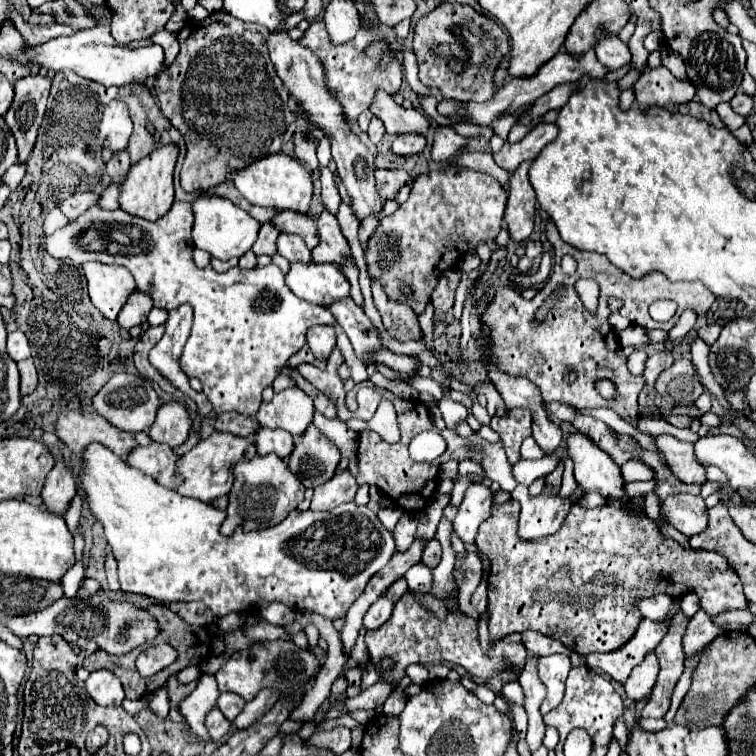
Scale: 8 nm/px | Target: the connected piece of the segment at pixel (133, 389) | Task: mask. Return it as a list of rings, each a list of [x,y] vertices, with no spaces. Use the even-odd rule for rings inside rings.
[[[116,374],[108,380],[108,384],[94,396],[94,408],[100,416],[104,416],[114,426],[126,432],[148,432],[152,420],[156,420],[156,412],[160,408],[158,394],[152,388],[150,380],[132,374]]]

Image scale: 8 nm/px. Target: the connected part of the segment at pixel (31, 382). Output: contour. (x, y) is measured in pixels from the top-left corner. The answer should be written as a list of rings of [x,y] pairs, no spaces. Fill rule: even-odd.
[[[28,358],[24,362],[18,362],[18,370],[20,370],[20,392],[32,394],[34,388],[38,386],[38,372],[36,372],[34,360]]]

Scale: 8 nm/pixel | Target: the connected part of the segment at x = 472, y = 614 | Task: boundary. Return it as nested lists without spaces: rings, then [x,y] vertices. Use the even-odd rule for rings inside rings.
[[[468,552],[466,556],[468,556],[466,560],[458,560],[454,566],[455,570],[460,570],[458,572],[459,608],[464,613],[464,616],[476,620],[478,612],[470,606],[470,596],[472,596],[472,592],[475,592],[481,581],[482,566],[480,566],[480,560],[478,560],[476,554]]]

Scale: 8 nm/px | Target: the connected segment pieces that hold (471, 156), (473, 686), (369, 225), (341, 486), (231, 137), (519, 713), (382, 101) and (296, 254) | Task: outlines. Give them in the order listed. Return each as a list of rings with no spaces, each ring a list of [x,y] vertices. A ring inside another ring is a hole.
[[[462,152],[452,159],[450,166],[480,171],[497,179],[505,188],[509,185],[511,173],[499,168],[490,153]]]
[[[468,678],[468,690],[476,694],[486,704],[493,704],[496,699],[496,693],[493,690],[485,685],[477,685],[471,678]]]
[[[380,214],[368,216],[368,218],[364,218],[364,220],[360,222],[360,242],[362,242],[362,246],[364,246],[364,248],[366,248],[366,242],[368,242],[370,234],[376,230],[378,222],[380,222]]]
[[[348,470],[336,472],[334,478],[324,482],[322,486],[314,488],[314,498],[312,498],[310,510],[332,510],[340,504],[352,502],[356,490],[358,490],[358,482]]]
[[[224,10],[212,12],[212,14],[210,14],[206,20],[202,20],[202,22],[198,22],[198,20],[186,20],[184,26],[182,26],[182,30],[178,32],[180,54],[178,54],[176,60],[156,78],[152,92],[154,92],[154,96],[156,96],[156,100],[158,100],[160,108],[162,108],[162,114],[164,114],[164,116],[172,122],[172,126],[178,128],[178,130],[184,134],[184,138],[186,138],[186,148],[188,148],[188,152],[186,152],[186,160],[184,160],[184,166],[182,166],[182,174],[180,174],[184,192],[188,192],[188,194],[206,192],[206,190],[210,190],[210,188],[226,182],[230,174],[246,168],[246,166],[252,164],[254,160],[260,160],[260,158],[264,158],[264,156],[270,156],[270,154],[280,152],[282,144],[288,142],[288,140],[294,136],[294,132],[296,132],[296,116],[294,116],[294,110],[288,108],[288,98],[290,98],[290,94],[288,94],[288,90],[284,88],[282,80],[276,76],[276,68],[274,68],[274,64],[272,64],[272,60],[270,60],[270,56],[268,56],[268,44],[266,44],[266,40],[268,40],[268,30],[266,30],[264,26],[236,20],[236,18],[232,18],[232,16],[230,16],[228,12],[224,12]]]
[[[512,706],[512,722],[514,722],[514,730],[516,730],[516,738],[526,738],[526,722],[528,722],[528,716],[524,712],[522,706]]]
[[[378,90],[374,96],[374,102],[370,106],[370,112],[374,116],[378,116],[384,126],[386,132],[392,136],[398,134],[422,134],[428,136],[432,124],[426,118],[426,114],[420,108],[402,108],[398,106],[390,94],[386,94],[384,90]]]
[[[280,234],[278,254],[290,262],[312,262],[312,252],[306,248],[304,240],[294,234]]]

